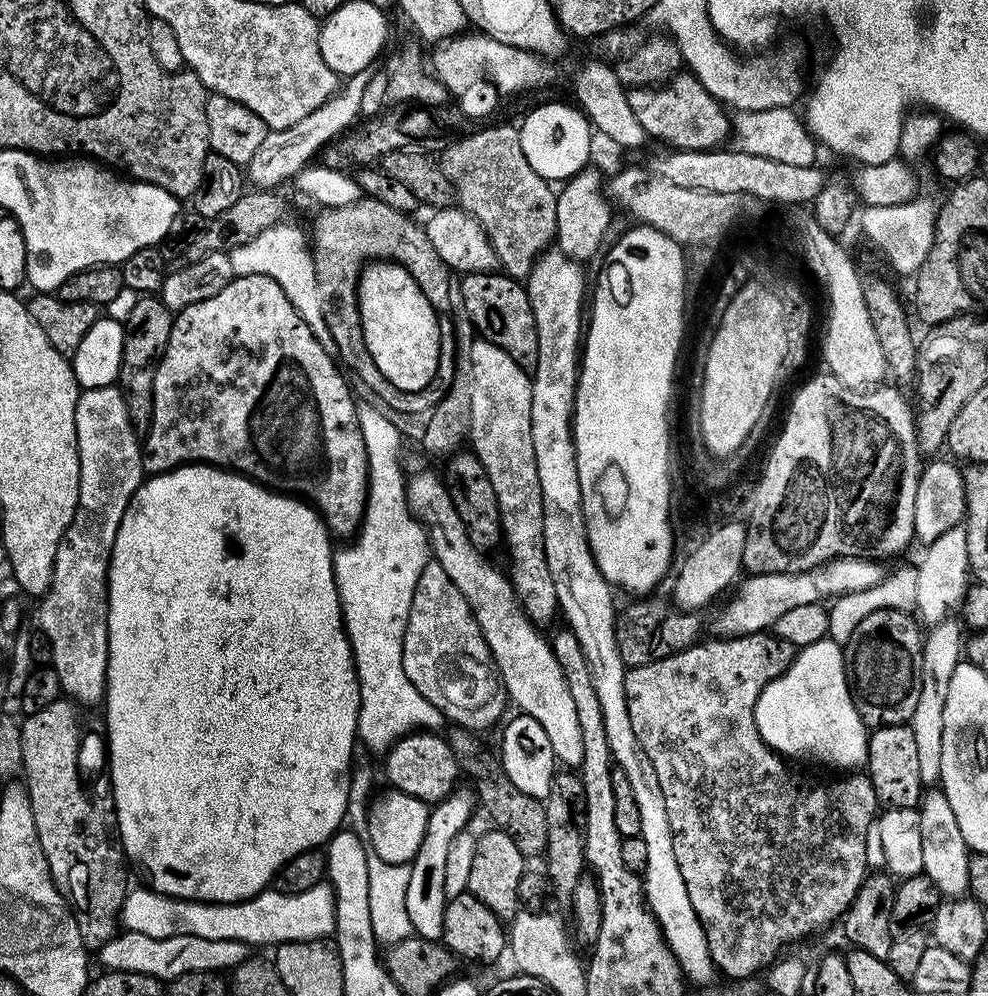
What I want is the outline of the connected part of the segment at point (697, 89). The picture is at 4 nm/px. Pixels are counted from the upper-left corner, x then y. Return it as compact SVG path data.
M679 76L663 86L633 87L628 92L630 110L634 110L638 122L651 139L653 136L654 139L669 144L669 149L681 152L719 149L723 145L720 143L724 139L727 141L730 136L729 115L724 114L725 109L720 102L704 89L696 76Z

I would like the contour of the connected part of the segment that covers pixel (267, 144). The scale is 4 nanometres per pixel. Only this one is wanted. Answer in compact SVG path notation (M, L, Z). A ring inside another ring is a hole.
M365 70L347 77L336 95L324 101L318 110L314 110L314 114L306 114L302 122L294 122L294 126L286 126L286 130L270 130L264 137L262 146L255 151L254 158L246 165L247 179L251 183L253 180L257 189L276 190L281 187L279 184L284 184L287 180L289 183L303 168L309 167L315 154L317 157L321 149L337 136L349 131L359 121L356 119L361 119L362 92L371 76L372 72Z

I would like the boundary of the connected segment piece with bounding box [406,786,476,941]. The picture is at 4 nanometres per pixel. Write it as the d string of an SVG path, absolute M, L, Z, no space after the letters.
M460 786L429 811L426 834L411 862L410 883L406 886L406 914L410 914L413 933L423 940L439 941L442 937L442 918L449 902L446 894L446 857L450 854L454 838L471 823L471 805L474 808L475 802L475 793L469 787Z

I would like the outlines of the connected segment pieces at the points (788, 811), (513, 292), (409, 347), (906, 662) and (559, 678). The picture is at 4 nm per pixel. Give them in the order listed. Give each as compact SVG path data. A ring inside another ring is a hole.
M767 631L711 639L697 642L691 648L684 648L681 652L662 658L658 662L650 662L646 667L628 668L624 674L624 689L626 690L626 702L632 727L635 724L652 724L652 710L668 706L666 692L674 692L676 702L688 702L688 710L714 710L714 714L710 712L710 716L706 716L706 712L700 716L702 720L700 720L698 740L704 740L704 746L698 744L698 754L692 756L692 760L686 760L686 764L678 764L676 772L672 768L664 768L664 770L660 770L659 774L658 770L654 770L654 774L658 776L658 786L662 786L662 798L666 798L666 818L670 818L671 836L674 838L674 854L678 861L678 868L682 873L682 880L686 885L686 892L690 897L690 906L694 906L694 914L698 914L698 922L706 934L710 958L716 963L717 973L721 977L729 976L732 980L744 980L747 976L754 975L759 968L767 969L781 955L779 952L787 944L792 944L795 940L800 940L803 936L818 931L823 924L830 923L835 916L836 919L843 917L869 871L867 868L870 824L872 820L877 819L878 801L872 781L864 774L848 774L845 775L848 776L845 780L828 780L825 784L811 784L808 780L799 780L784 765L787 764L785 757L768 747L768 743L758 734L756 703L762 690L766 690L766 686L770 682L777 680L792 665L794 652L791 647L785 646L775 635L769 634Z
M503 271L469 272L461 282L463 301L466 302L469 320L483 339L494 342L518 366L531 374L538 366L538 326L534 322L534 310L530 306L528 289L519 279L505 275Z
M372 262L361 271L360 282L356 285L356 297L360 307L362 334L366 338L366 346L370 350L370 358L374 358L374 366L382 370L391 384L398 386L403 392L423 392L428 383L435 378L440 367L440 323L436 317L434 306L422 294L418 282L409 274L407 267L400 262Z
M874 610L858 623L848 644L843 645L848 689L862 722L869 729L908 724L918 707L925 642L919 627L921 625L912 612Z
M416 472L413 476L411 473L406 483L408 508L424 527L435 563L446 570L446 578L450 578L462 598L466 598L490 650L491 663L499 675L507 699L511 703L513 700L521 713L538 720L550 738L553 754L565 769L579 769L582 762L582 730L578 727L578 709L574 707L570 686L566 686L562 666L558 666L558 658L554 658L549 637L540 633L543 631L532 623L521 608L511 579L505 573L503 576L488 561L491 559L485 553L474 550L470 534L466 534L466 526L462 526L462 518L458 518L458 510L454 510L448 485L437 473L436 476L432 472Z

